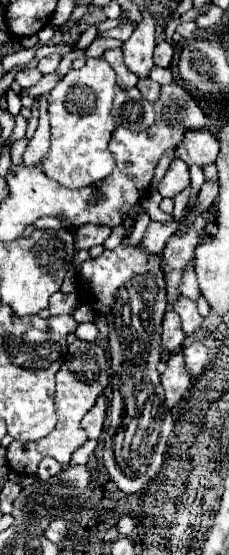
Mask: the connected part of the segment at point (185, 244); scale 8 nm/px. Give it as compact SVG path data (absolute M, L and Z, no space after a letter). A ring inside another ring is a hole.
M198 215L194 225L188 227L188 231L184 235L170 237L170 241L166 243L162 269L164 269L164 275L166 275L168 303L172 303L172 299L176 299L176 295L180 293L178 285L180 285L182 271L186 269L186 265L194 257L194 249L200 243L200 237L206 233L204 225L206 225L206 219L202 215Z

